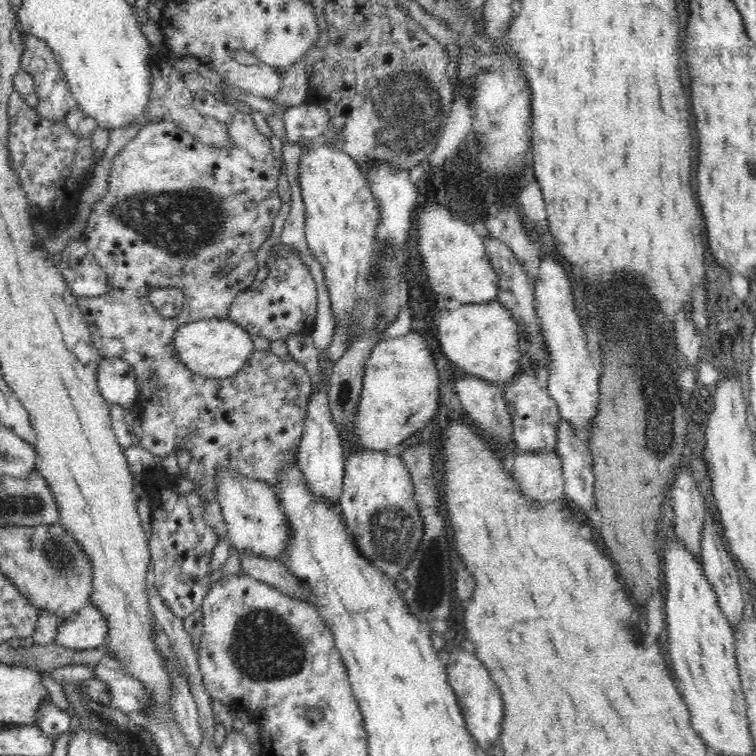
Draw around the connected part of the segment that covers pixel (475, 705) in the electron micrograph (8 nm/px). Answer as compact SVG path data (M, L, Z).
M460 647L449 649L449 653L450 658L448 658L448 664L446 664L448 681L457 696L458 705L462 709L467 729L480 744L480 748L488 748L492 746L492 743L498 742L500 726L502 726L502 720L504 720L504 710L502 710L504 704L502 704L502 698L500 698L500 690L492 682L484 664L474 654L461 650Z

